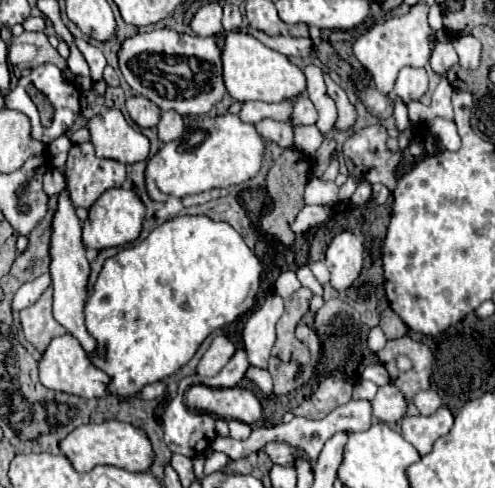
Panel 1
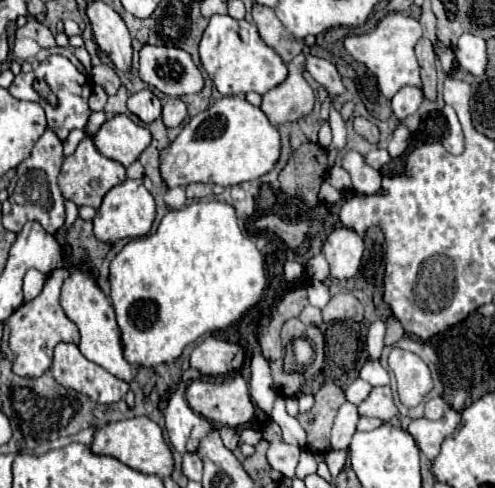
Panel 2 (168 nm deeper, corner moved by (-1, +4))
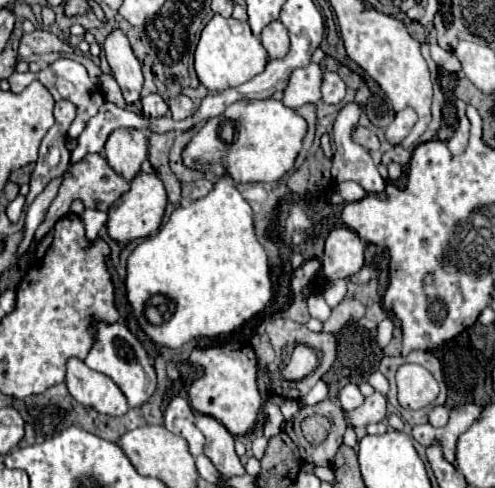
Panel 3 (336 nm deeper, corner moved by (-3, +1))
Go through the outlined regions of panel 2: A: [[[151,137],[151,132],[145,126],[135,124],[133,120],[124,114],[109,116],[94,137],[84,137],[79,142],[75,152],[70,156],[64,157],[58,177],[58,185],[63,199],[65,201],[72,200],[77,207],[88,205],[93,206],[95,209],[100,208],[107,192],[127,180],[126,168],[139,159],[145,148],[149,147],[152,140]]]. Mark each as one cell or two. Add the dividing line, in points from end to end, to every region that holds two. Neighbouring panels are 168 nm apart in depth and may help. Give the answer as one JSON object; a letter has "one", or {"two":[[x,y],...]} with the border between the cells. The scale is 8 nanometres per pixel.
{"A":{"two":[[92,137],[92,142],[101,153],[118,161],[125,168]]}}

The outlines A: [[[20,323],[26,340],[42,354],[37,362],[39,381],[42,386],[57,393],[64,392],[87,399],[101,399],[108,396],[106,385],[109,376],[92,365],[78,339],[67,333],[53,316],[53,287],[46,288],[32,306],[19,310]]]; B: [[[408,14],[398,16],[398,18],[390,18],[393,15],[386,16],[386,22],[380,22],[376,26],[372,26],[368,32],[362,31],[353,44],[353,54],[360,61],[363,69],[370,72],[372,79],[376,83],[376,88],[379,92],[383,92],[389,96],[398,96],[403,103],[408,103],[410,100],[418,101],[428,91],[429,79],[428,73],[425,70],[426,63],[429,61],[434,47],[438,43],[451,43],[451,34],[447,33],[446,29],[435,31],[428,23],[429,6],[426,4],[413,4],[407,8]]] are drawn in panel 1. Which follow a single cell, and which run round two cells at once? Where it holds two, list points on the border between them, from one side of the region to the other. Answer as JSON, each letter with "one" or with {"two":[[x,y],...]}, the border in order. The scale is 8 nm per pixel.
{"A":{"two":[[66,333],[54,337],[41,353]]},"B":{"two":[[423,67],[404,66],[397,73],[392,88],[392,95]]}}

